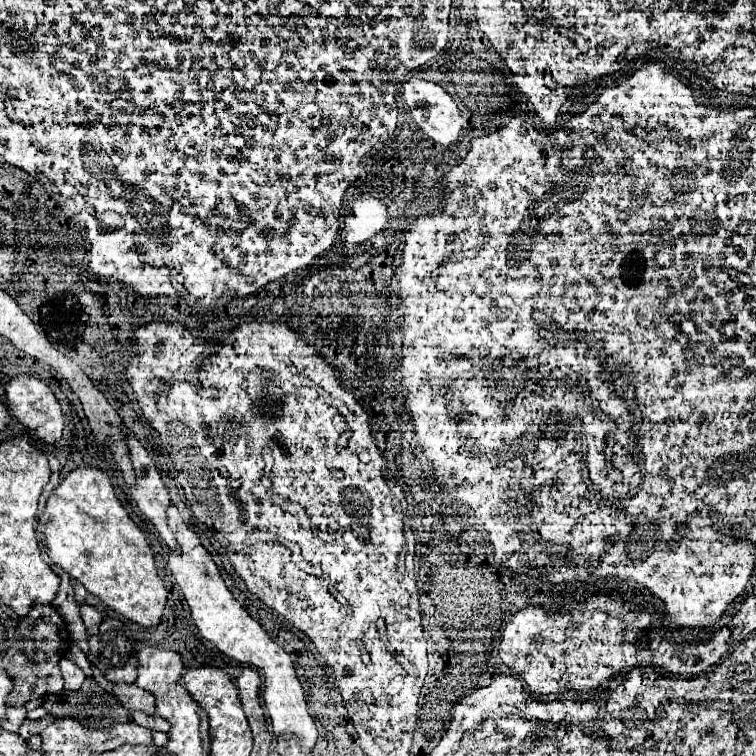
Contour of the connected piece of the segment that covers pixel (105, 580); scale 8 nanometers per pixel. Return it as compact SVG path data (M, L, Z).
M80 466L72 470L62 480L62 484L50 494L46 508L40 514L38 532L42 534L46 554L50 556L50 560L62 570L66 570L74 580L84 584L84 588L98 596L108 608L142 626L156 626L160 622L168 592L162 580L158 578L152 548L146 536L140 532L140 528L132 522L132 518L120 504L108 472L94 466Z

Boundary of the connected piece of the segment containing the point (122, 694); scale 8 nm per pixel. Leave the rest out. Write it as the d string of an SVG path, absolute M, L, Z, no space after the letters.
M106 682L104 688L112 692L128 710L142 710L144 714L154 714L156 698L152 692L136 686L136 684L114 684Z

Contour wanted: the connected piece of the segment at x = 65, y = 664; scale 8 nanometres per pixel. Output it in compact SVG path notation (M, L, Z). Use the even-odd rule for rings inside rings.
M62 658L60 660L60 672L62 672L62 678L64 678L64 688L66 690L78 690L86 678L86 674L74 666L68 658Z

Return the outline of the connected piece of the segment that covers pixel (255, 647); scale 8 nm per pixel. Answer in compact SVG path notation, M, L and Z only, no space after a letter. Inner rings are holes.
M172 506L168 510L168 526L180 544L180 554L176 554L176 552L170 554L168 568L184 592L184 598L192 610L192 618L200 630L200 634L206 640L210 640L212 644L216 644L216 648L220 652L224 652L226 656L230 656L232 660L236 660L240 664L256 664L256 668L262 672L262 680L264 680L262 698L264 698L268 714L272 718L274 734L278 738L294 736L294 738L298 738L298 744L304 750L314 752L316 742L318 742L318 726L316 726L314 718L310 716L310 710L306 706L306 696L302 692L302 684L298 682L298 676L296 676L296 668L294 668L296 654L294 652L288 654L282 646L278 646L266 634L266 630L260 626L260 622L254 620L234 600L232 592L226 588L226 584L220 576L220 570L218 570L216 562L212 560L210 552L200 544L198 536L184 524L176 506Z

